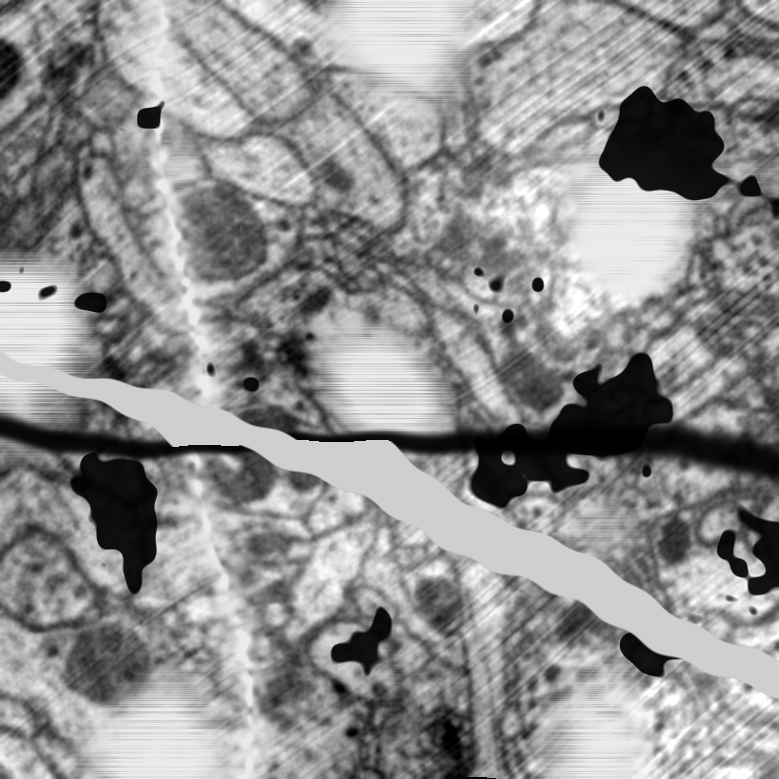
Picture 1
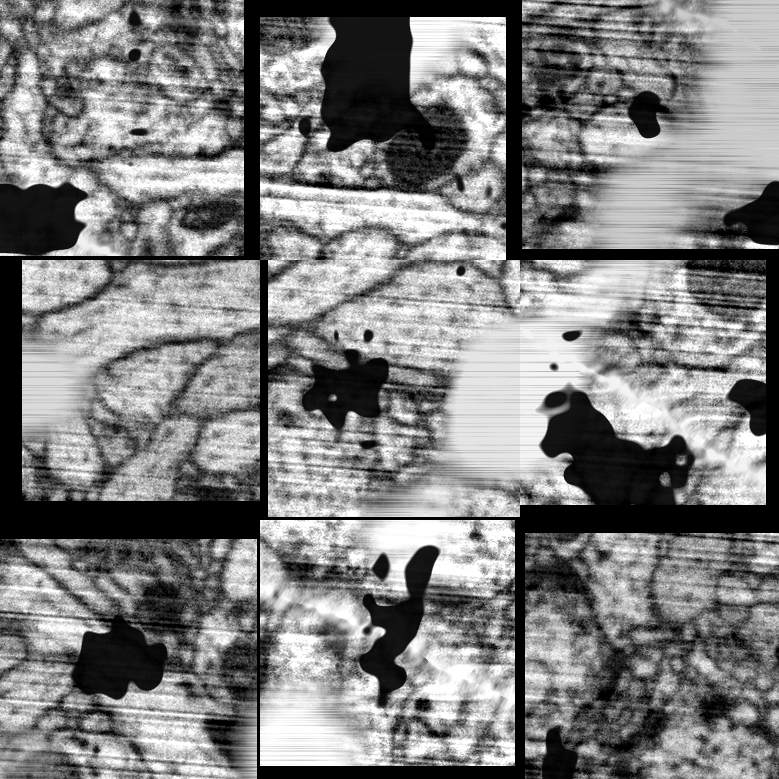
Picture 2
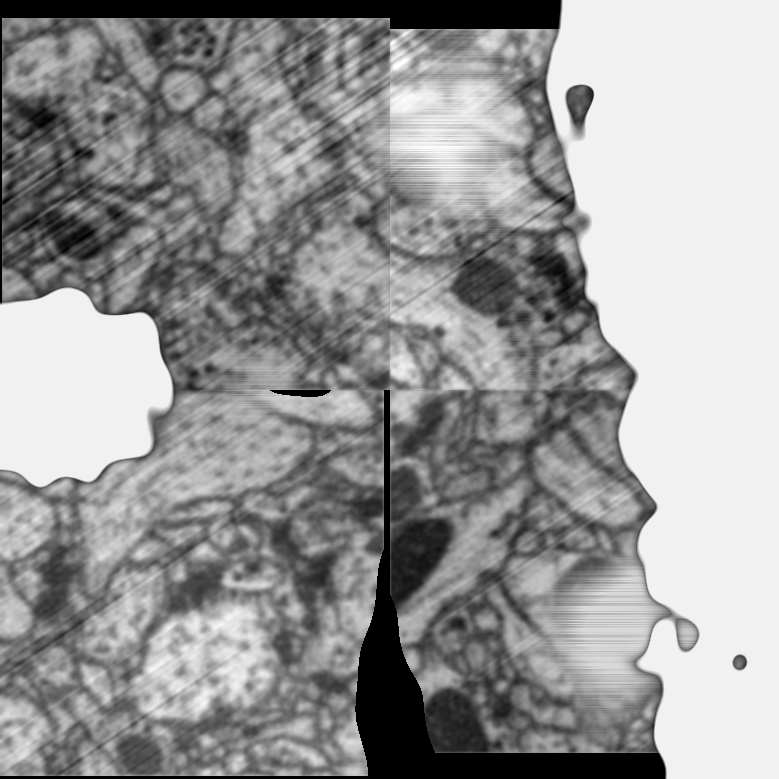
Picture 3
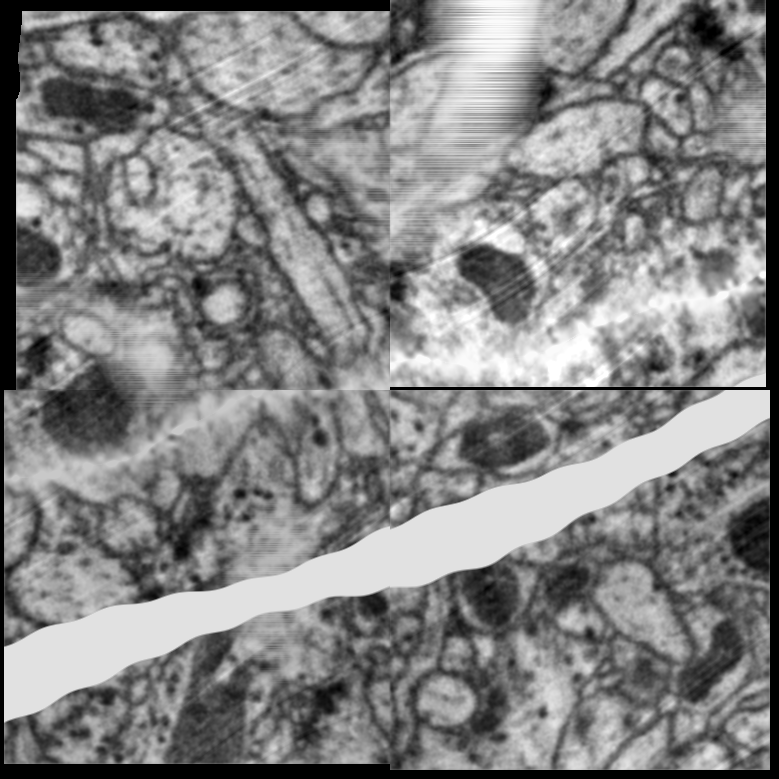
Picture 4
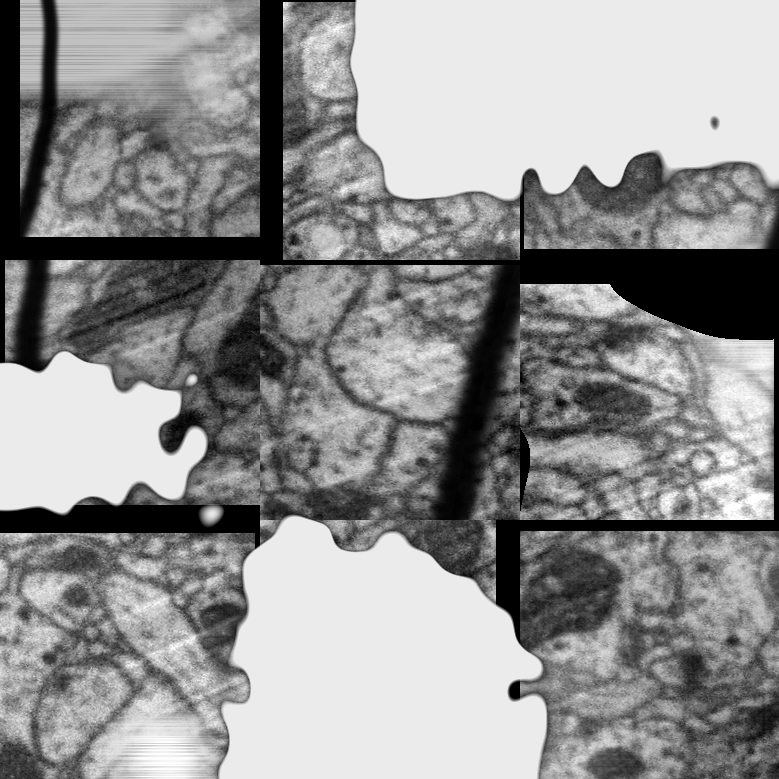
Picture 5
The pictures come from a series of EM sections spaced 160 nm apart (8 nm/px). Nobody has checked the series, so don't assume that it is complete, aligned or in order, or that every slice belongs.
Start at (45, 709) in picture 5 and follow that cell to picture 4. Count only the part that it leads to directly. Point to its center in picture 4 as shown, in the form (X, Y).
(594, 732)

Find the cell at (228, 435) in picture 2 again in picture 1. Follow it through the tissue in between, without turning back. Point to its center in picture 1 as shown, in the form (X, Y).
(267, 167)

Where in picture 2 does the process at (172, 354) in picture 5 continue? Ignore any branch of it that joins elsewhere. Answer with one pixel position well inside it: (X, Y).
(139, 387)

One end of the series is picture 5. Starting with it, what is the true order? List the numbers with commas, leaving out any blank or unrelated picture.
5, 4, 1, 3, 2

